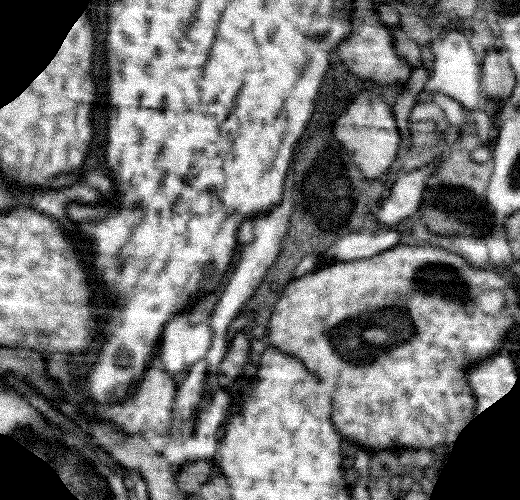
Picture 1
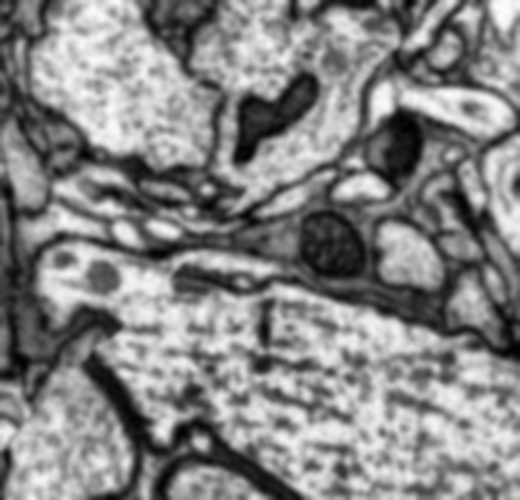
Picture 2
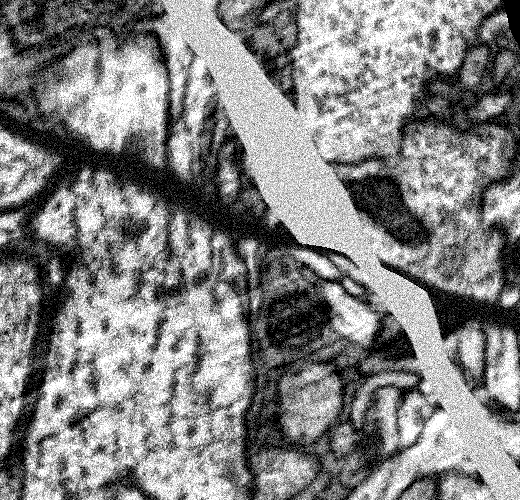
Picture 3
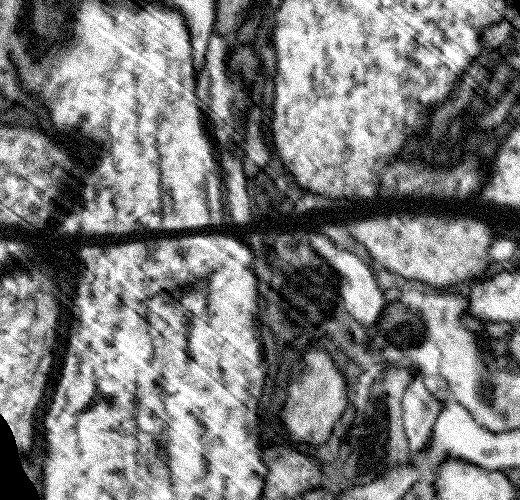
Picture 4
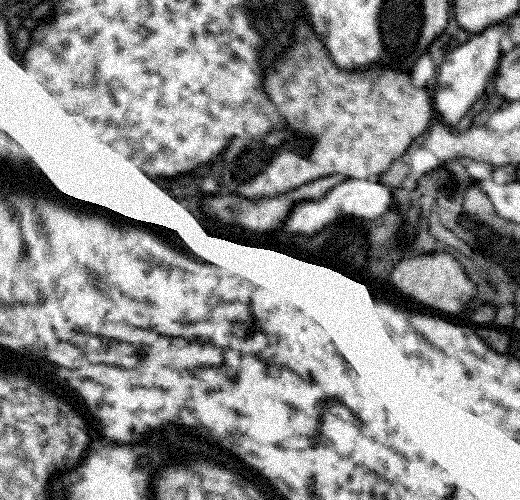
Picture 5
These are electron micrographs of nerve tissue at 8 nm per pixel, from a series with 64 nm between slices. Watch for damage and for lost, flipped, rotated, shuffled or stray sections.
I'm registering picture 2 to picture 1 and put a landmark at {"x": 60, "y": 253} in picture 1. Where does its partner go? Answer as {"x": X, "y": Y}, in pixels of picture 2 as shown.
{"x": 119, "y": 418}

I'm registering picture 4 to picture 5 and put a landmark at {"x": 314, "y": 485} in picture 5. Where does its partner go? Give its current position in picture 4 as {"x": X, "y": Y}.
{"x": 79, "y": 416}

